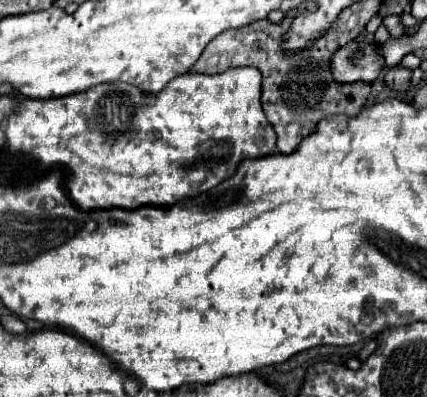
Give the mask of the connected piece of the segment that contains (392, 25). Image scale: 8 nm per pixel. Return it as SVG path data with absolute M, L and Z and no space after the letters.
M387 16L383 22L387 30L393 34L393 38L401 38L401 34L405 34L405 28L399 24L399 16Z

